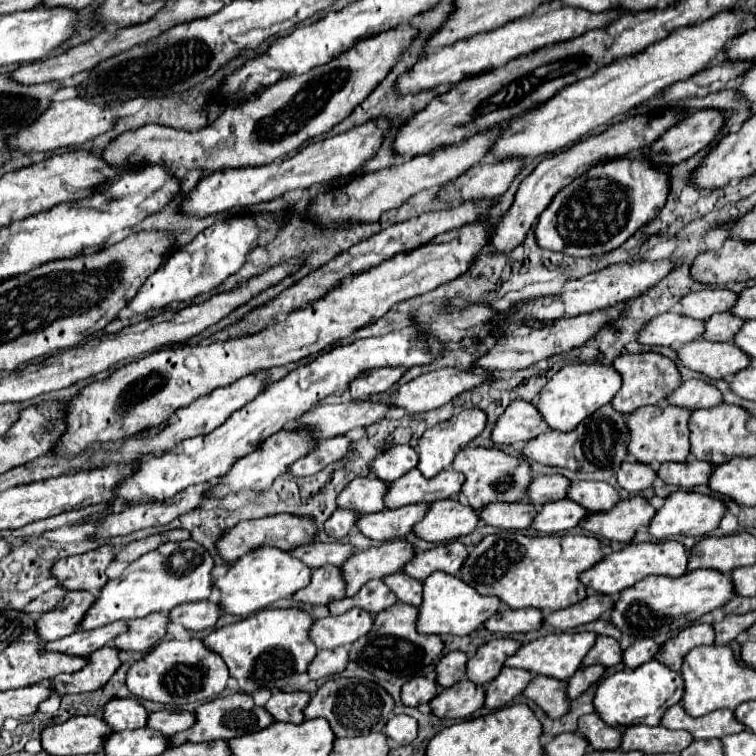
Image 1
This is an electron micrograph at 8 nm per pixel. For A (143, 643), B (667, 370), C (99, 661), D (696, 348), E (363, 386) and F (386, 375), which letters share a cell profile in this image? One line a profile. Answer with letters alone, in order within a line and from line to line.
A
B
C
D
E F

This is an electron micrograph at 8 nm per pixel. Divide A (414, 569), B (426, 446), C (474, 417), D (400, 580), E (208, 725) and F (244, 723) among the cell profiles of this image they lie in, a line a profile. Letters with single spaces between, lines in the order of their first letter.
A
B C
D
E F

